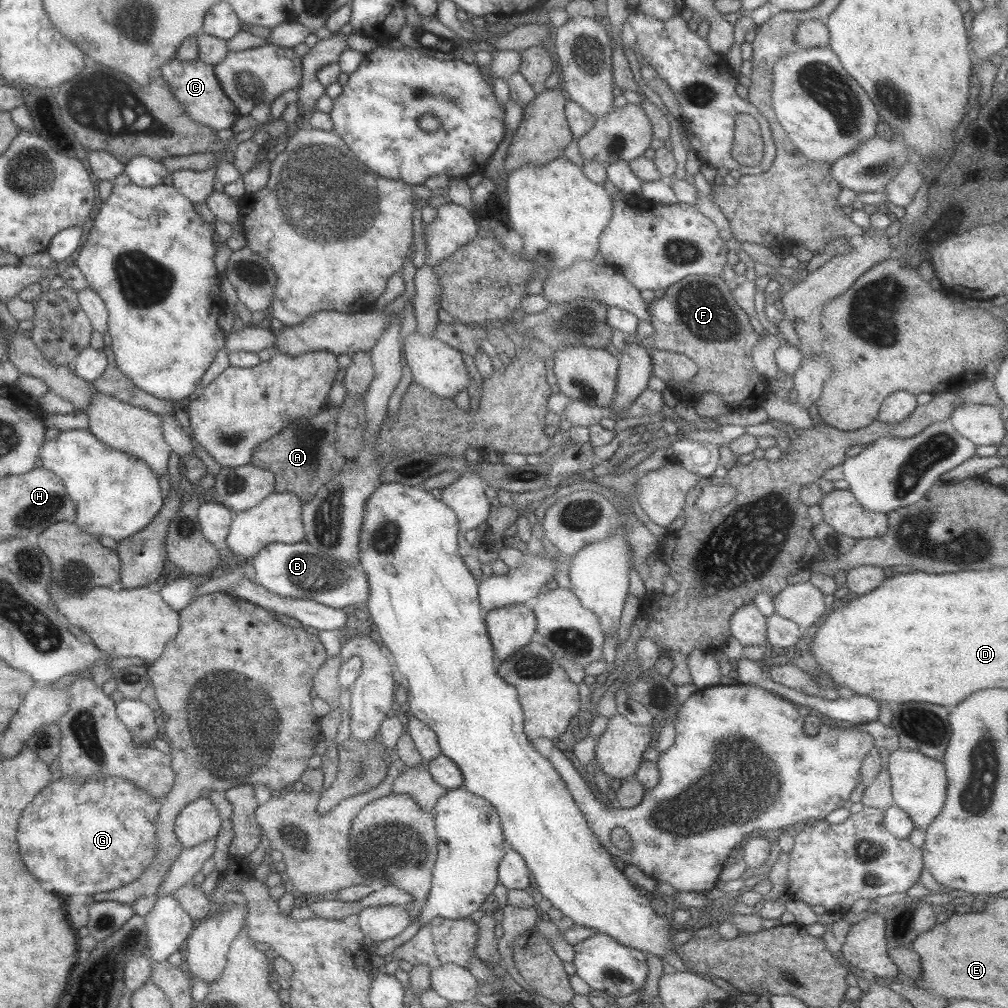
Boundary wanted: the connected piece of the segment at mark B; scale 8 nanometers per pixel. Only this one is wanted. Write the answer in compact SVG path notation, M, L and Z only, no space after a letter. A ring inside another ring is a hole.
M305 540L299 543L270 543L249 563L256 569L256 583L269 592L282 598L310 599L336 609L350 607L356 602L366 603L369 598L369 583L367 575L359 565L351 566L344 562L333 561L333 558L321 555L310 543Z

